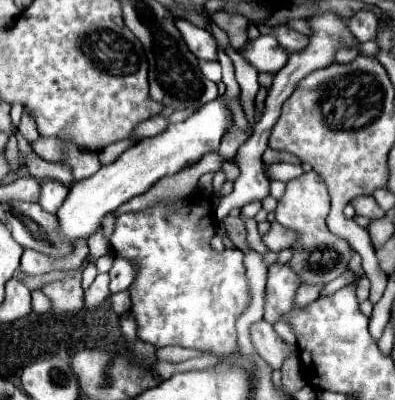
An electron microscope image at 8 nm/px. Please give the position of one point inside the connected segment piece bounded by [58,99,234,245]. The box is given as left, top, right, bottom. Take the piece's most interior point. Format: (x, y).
(140, 166)

